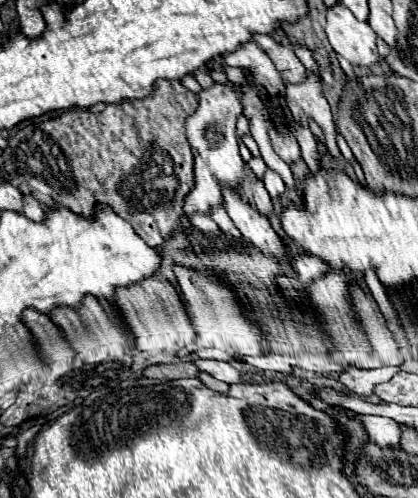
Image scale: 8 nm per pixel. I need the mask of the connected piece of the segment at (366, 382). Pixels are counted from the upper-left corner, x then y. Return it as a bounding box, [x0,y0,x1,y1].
[338,366,398,398]

